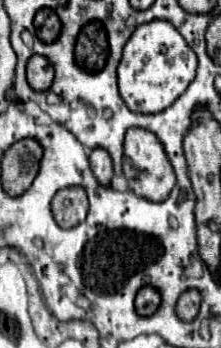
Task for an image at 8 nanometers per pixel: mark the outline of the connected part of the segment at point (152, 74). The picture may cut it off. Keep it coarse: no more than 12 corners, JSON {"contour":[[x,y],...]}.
{"contour":[[167,20],[137,26],[119,92],[153,114],[191,84],[195,52]]}

